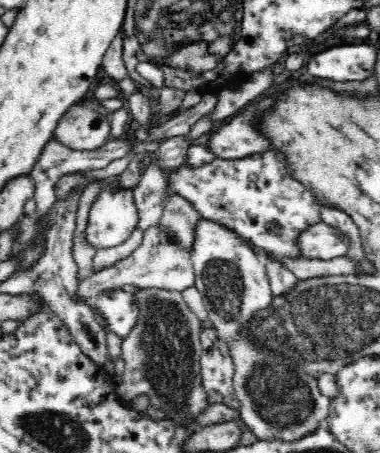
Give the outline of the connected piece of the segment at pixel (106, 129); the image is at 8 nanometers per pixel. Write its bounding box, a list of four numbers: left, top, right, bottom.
[53,103,112,150]

